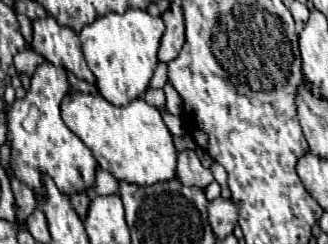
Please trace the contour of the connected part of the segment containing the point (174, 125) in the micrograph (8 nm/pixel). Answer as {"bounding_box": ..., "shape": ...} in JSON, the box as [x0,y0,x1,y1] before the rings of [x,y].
{"bounding_box":[162,113,183,136],"shape":[[[170,113],[162,114],[163,121],[167,128],[175,134],[175,136],[181,136],[183,134],[183,123],[182,120]]]}

